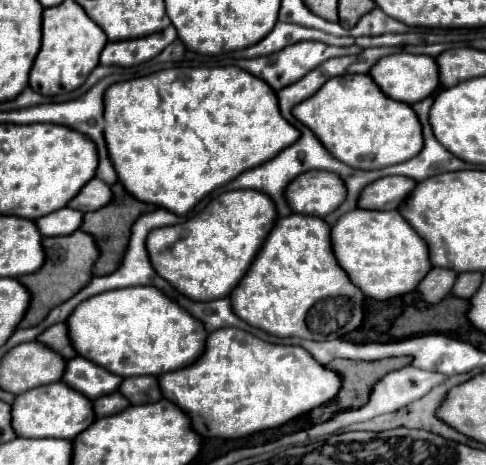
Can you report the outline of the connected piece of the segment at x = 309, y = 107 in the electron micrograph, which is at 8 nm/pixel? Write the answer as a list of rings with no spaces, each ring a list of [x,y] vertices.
[[[369,75],[329,79],[311,99],[295,105],[291,113],[315,133],[335,159],[353,169],[383,169],[403,163],[423,149],[421,123],[415,111],[407,103],[385,97]]]

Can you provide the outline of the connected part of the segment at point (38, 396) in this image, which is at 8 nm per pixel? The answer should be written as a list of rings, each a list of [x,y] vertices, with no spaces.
[[[55,381],[51,385],[41,385],[37,389],[25,391],[15,397],[11,405],[13,427],[19,437],[59,437],[59,439],[75,439],[87,423],[95,419],[91,401],[79,395],[79,391],[71,391],[63,381]]]

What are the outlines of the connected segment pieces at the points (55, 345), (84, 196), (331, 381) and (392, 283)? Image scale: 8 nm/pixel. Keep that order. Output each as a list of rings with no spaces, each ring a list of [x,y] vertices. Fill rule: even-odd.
[[[59,323],[59,325],[53,325],[51,329],[43,331],[39,335],[39,339],[35,339],[39,343],[45,343],[51,351],[59,353],[63,359],[71,359],[75,357],[75,351],[71,347],[71,341],[67,337],[67,325],[65,323]]]
[[[95,177],[81,187],[81,191],[67,203],[67,207],[87,213],[87,211],[101,209],[103,205],[109,203],[109,199],[111,199],[111,189],[101,179]]]
[[[223,327],[209,333],[205,339],[205,349],[197,361],[167,375],[159,375],[157,379],[159,387],[163,387],[163,397],[169,401],[175,399],[179,409],[189,415],[191,427],[201,437],[217,439],[239,439],[263,429],[279,427],[297,415],[309,413],[311,409],[327,403],[341,387],[341,377],[335,371],[319,365],[305,349],[291,345],[271,345],[235,327]]]
[[[353,209],[341,215],[331,227],[331,245],[339,267],[351,283],[377,301],[411,293],[431,269],[427,243],[397,211]]]

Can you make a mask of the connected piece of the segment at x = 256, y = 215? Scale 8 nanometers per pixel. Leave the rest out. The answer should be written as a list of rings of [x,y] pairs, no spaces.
[[[251,189],[225,191],[211,199],[195,217],[151,231],[147,253],[159,277],[169,279],[181,295],[191,301],[213,301],[227,297],[241,281],[257,251],[263,247],[275,219],[275,207],[267,195]]]

